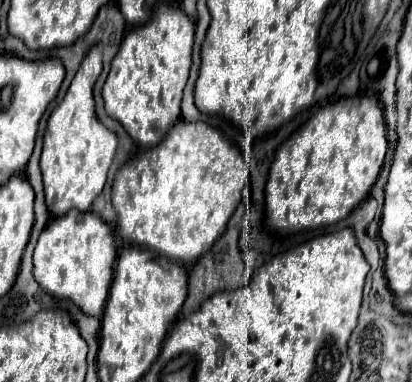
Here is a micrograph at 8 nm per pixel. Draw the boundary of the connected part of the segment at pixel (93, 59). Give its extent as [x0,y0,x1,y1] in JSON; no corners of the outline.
[40,47,118,217]

